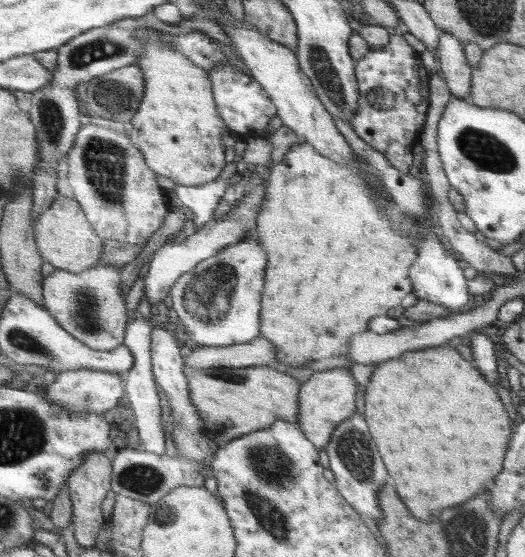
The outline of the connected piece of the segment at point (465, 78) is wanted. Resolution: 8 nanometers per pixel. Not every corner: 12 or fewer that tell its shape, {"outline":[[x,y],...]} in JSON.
{"outline":[[440,32],[436,62],[452,96],[468,101],[472,66],[457,36]]}

